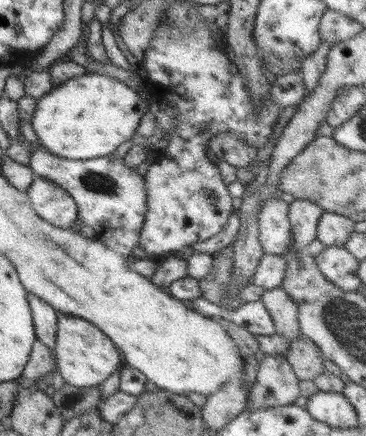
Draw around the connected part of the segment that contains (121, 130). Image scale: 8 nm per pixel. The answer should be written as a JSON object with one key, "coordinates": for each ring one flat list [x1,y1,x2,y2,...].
{"coordinates":[[85,72,39,99,30,124,39,137,38,146,45,151,61,158,87,160,111,155,121,142,136,136,139,122,148,111,148,103,123,82]]}

